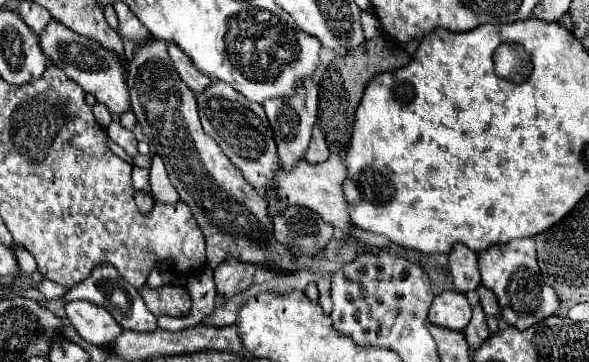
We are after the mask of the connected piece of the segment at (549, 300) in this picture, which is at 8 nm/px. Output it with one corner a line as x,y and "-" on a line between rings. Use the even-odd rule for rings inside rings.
512,239
508,241
508,245
492,245
486,251
480,251
478,267
482,285
488,287
498,297
500,315
510,327
524,331
530,325
544,321
546,317
554,315
560,309
560,297
550,285
542,281
532,239

